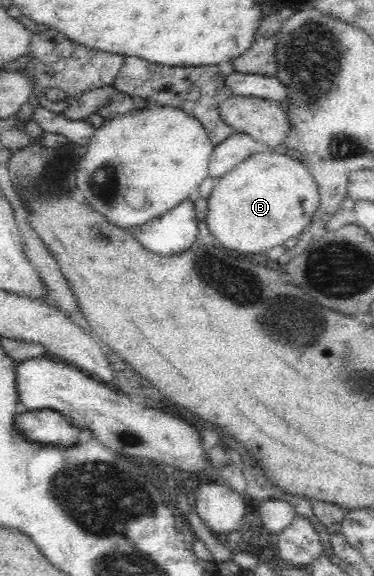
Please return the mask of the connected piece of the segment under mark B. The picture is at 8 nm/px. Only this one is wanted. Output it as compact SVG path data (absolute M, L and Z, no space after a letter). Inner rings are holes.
M260 150L215 180L207 197L204 221L216 244L241 253L257 253L298 238L315 215L317 205L319 192L303 162Z

